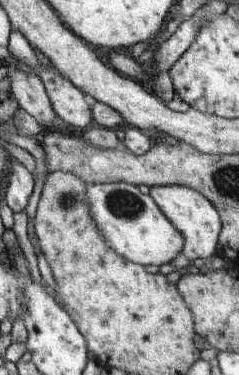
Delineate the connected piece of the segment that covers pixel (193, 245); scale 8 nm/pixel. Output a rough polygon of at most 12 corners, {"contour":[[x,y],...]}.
{"contour":[[178,185],[150,195],[195,266],[218,253],[223,220],[205,195]]}

